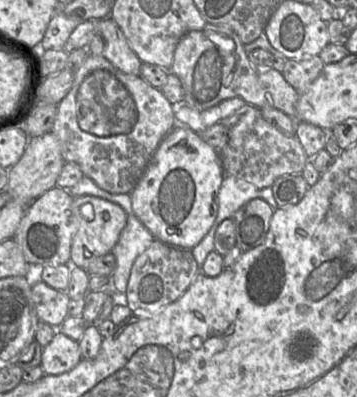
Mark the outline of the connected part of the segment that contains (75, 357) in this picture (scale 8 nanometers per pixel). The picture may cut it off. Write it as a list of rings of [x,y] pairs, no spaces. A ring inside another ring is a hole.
[[[57,330],[51,342],[43,347],[41,367],[47,375],[72,370],[82,359],[79,342]]]

